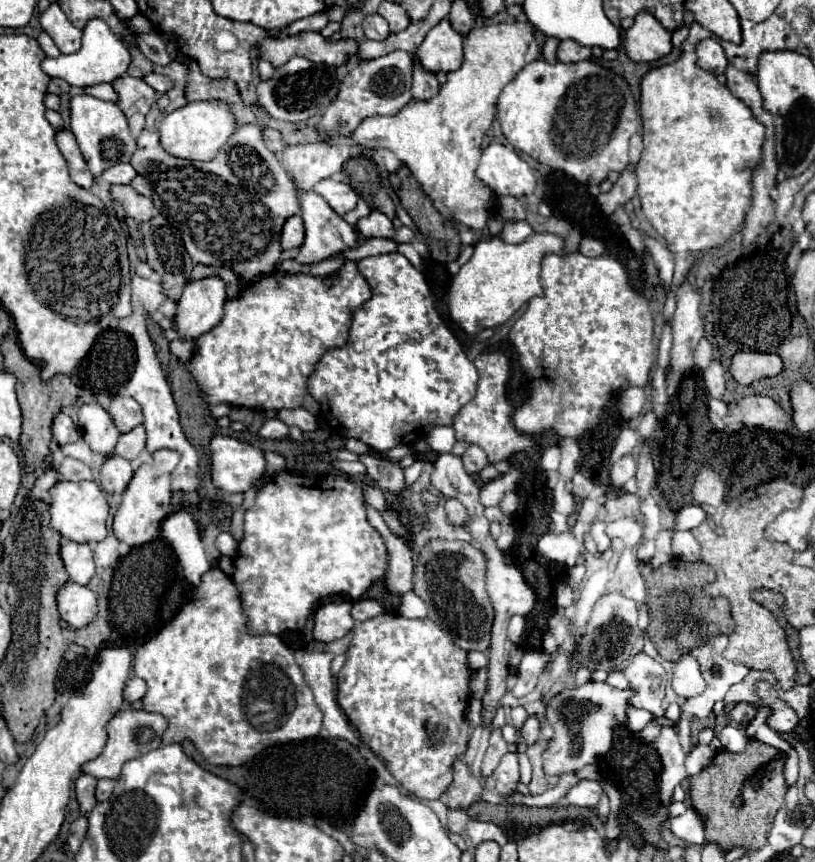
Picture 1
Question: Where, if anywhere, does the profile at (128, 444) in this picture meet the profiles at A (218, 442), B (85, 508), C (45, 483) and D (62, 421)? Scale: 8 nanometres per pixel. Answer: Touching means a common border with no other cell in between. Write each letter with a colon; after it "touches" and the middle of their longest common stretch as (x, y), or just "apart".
A: apart
B: apart
C: apart
D: apart

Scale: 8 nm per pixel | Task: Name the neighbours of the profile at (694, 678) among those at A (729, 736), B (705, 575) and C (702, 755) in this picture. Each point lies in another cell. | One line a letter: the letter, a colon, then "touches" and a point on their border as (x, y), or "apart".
A: apart
B: touches (681, 656)
C: apart

